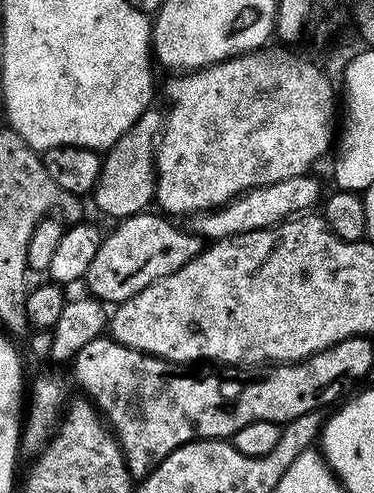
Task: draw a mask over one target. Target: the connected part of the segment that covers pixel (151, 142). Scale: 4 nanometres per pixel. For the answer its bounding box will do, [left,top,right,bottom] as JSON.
[90,108,164,220]

